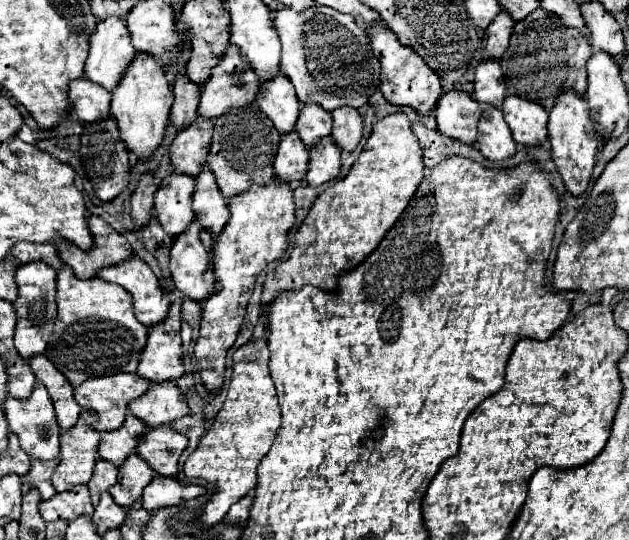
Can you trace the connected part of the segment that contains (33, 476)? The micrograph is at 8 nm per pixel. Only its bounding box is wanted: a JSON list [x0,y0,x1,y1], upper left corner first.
[22,460,59,500]

